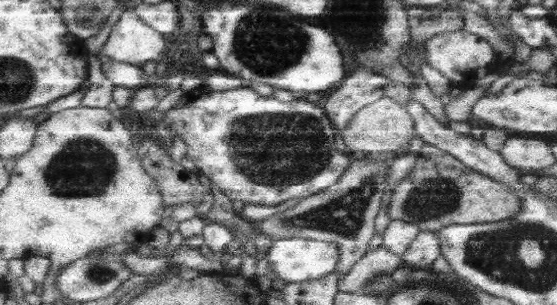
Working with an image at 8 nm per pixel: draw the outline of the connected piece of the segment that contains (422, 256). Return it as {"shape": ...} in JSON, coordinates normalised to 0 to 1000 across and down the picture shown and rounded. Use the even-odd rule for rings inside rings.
{"shape":[[[754,757],[752,774],[724,833],[725,879],[768,882],[790,836],[788,784],[781,761]]]}

